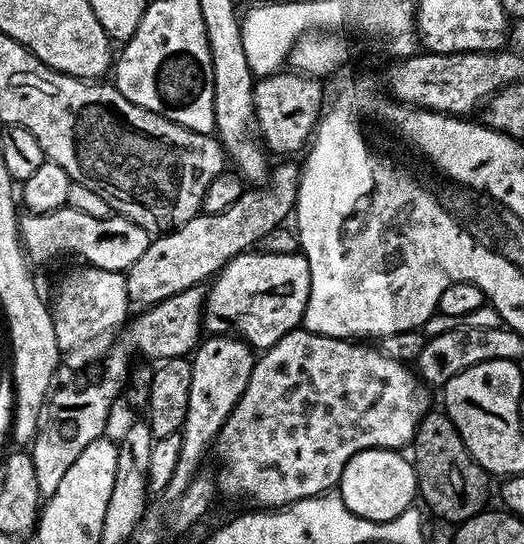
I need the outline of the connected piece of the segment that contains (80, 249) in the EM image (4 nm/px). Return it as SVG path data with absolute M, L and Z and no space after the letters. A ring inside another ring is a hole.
M60 207L51 213L27 213L19 218L19 238L23 241L23 249L28 258L36 266L47 265L50 261L59 261L62 257L80 257L80 262L96 265L98 269L123 273L145 255L145 247L153 240L152 234L146 233L137 223L127 217L112 215L110 217L94 217L85 215L85 211L77 211L70 207Z

